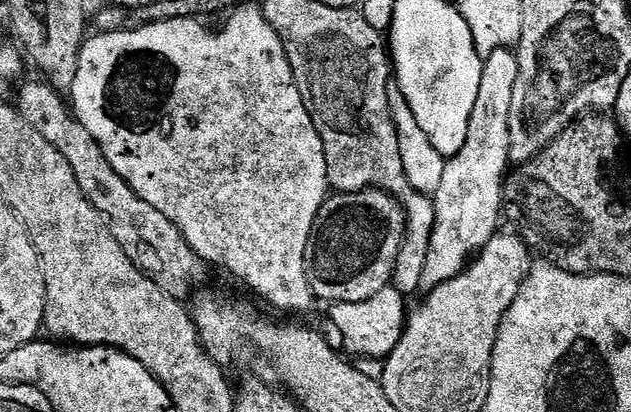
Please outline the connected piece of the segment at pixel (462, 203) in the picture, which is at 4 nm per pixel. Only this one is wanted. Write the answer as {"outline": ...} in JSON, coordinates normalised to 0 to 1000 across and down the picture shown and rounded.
{"outline":[[[813,119],[788,121],[769,138],[761,184],[761,223],[754,223],[754,262],[748,262],[748,282],[742,291],[742,340],[735,340],[735,359],[729,359],[729,369],[723,369],[723,379],[708,391],[704,437],[697,437],[697,456],[685,476],[691,505],[691,544],[685,563],[685,592],[678,602],[678,633],[672,638],[670,706],[688,704],[731,665],[758,609],[769,602],[784,568],[791,566],[789,527],[794,532],[799,519],[799,434],[805,422],[802,403],[810,400],[805,291],[811,282],[811,223],[818,214],[819,172],[821,133]]]}

